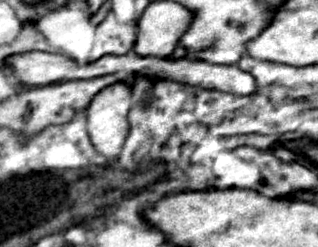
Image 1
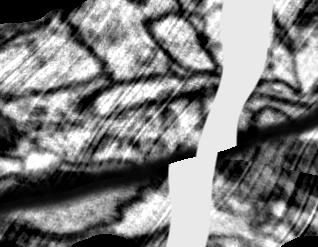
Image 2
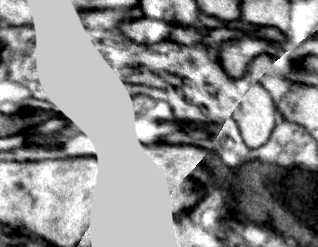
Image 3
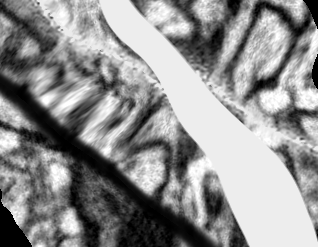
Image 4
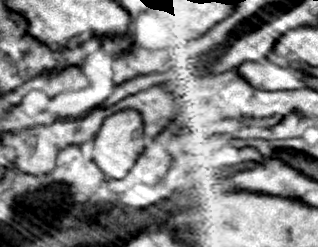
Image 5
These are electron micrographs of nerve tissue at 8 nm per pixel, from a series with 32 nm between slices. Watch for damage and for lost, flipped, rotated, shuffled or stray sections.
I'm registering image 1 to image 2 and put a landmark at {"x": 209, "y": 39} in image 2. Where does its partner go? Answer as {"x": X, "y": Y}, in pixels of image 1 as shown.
{"x": 134, "y": 19}

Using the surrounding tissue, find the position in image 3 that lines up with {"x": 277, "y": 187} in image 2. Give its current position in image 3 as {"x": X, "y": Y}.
{"x": 269, "y": 213}

